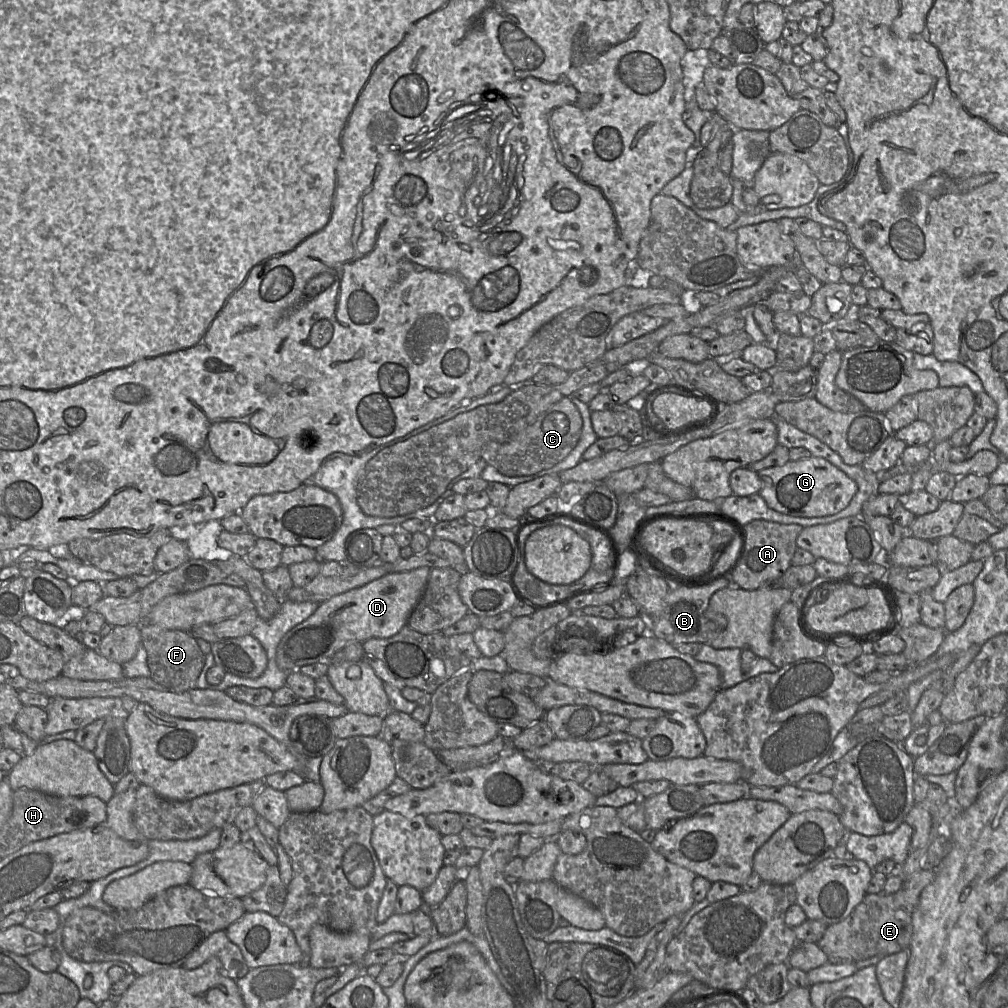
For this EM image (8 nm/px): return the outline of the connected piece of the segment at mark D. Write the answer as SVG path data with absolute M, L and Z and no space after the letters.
M420 567L405 572L389 572L358 588L335 595L319 604L316 611L289 630L276 650L276 662L287 672L330 659L349 642L370 638L389 638L405 625L421 599L431 568Z

